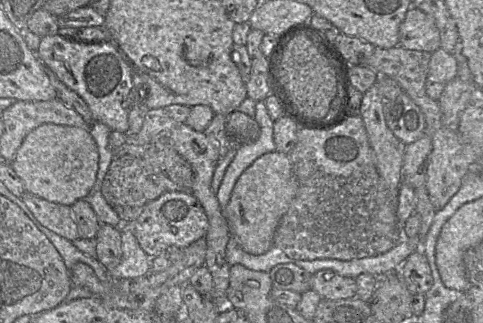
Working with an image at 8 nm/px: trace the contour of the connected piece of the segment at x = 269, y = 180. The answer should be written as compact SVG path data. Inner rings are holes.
M277 150L257 158L237 180L223 210L230 236L247 253L261 255L273 244L275 230L298 189L289 156Z

